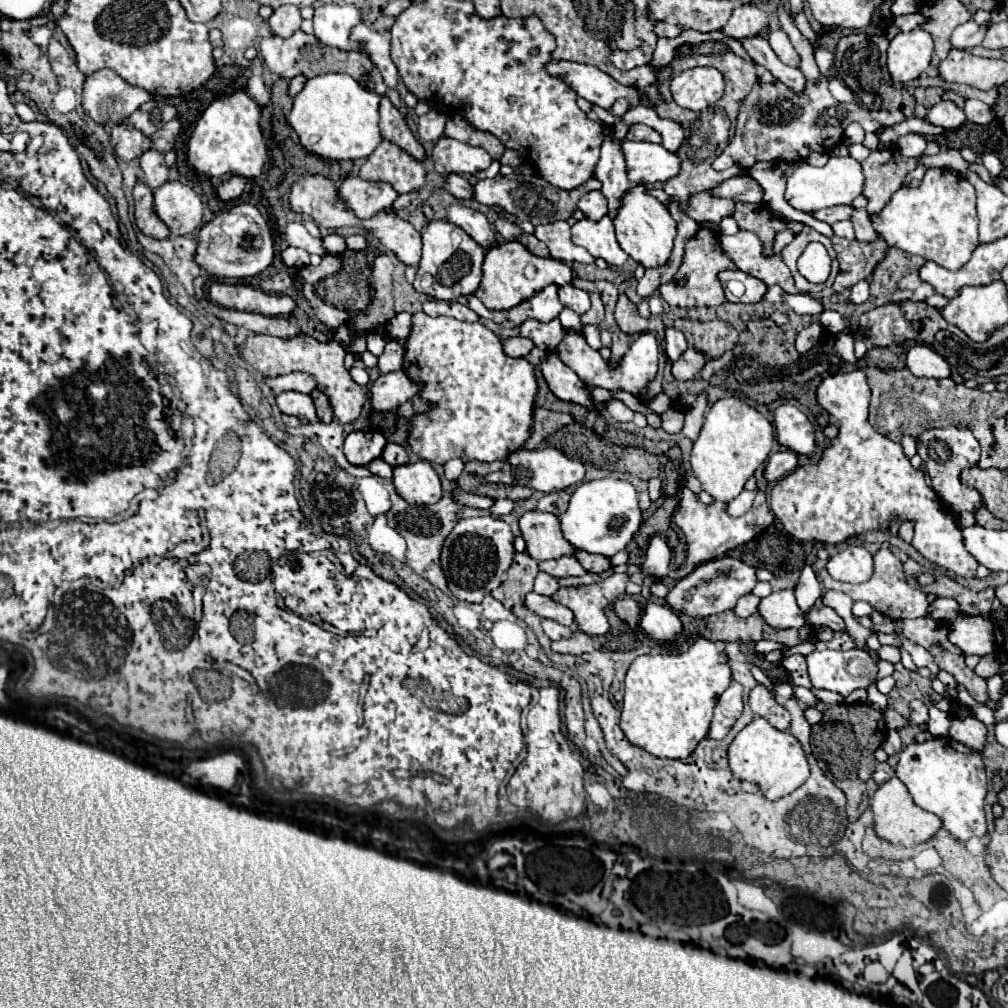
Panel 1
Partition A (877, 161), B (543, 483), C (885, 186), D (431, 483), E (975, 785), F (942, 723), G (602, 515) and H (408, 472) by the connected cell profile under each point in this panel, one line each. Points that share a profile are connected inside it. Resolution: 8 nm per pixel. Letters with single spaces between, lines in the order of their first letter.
A C
B
D H
E
F
G

